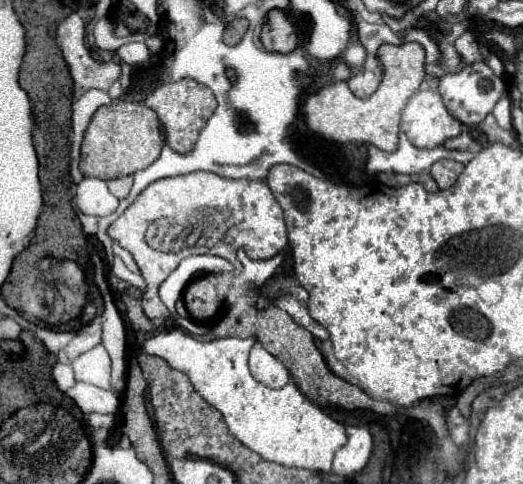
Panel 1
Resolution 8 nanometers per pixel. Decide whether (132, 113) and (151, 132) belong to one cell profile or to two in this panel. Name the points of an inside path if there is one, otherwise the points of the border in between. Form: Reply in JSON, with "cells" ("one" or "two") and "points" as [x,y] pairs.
{"cells":"one","points":[[138,127]]}

